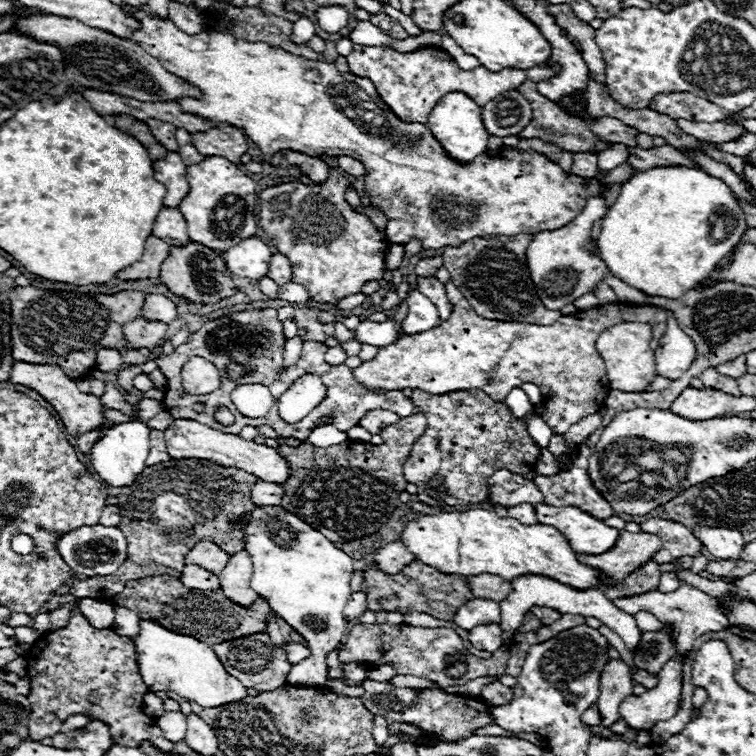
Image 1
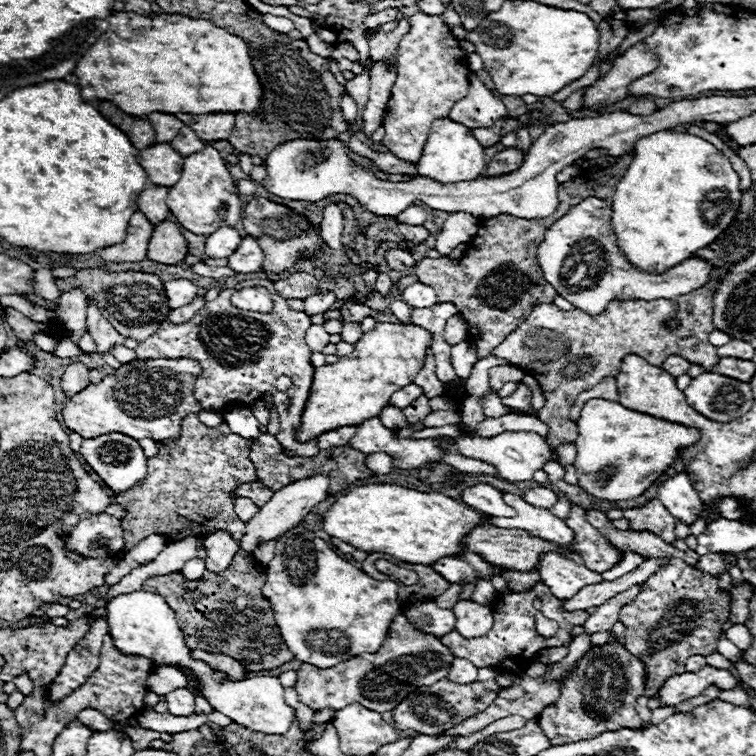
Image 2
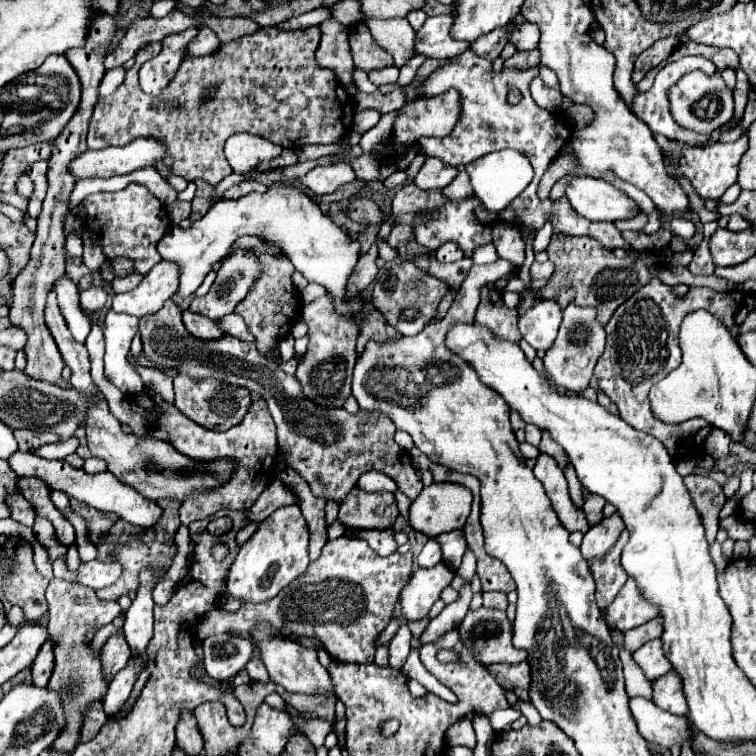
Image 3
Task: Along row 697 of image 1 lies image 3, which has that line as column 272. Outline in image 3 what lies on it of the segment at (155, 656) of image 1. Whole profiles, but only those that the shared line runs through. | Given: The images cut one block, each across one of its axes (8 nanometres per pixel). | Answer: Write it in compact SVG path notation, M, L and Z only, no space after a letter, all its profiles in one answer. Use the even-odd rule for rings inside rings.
M284 180L268 186L264 194L250 192L238 200L222 198L188 230L174 226L166 232L166 236L158 242L158 252L164 260L178 262L182 270L178 294L182 298L194 294L212 266L230 252L230 246L238 238L246 234L264 238L272 246L278 246L308 282L322 284L332 294L336 310L340 314L356 314L362 308L360 296L354 296L348 302L344 298L350 270L354 270L360 256L360 244L356 240L350 240L332 220L326 220L320 206L304 192L304 188L286 184Z

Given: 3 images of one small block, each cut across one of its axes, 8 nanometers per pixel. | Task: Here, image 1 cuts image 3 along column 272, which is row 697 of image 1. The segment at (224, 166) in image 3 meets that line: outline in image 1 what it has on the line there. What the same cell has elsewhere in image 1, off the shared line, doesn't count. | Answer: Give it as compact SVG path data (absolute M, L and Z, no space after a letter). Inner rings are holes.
M72 612L66 628L42 634L32 646L28 654L28 680L32 686L27 697L32 706L32 712L28 716L29 738L32 740L40 742L46 736L54 736L60 732L60 726L68 716L84 714L92 720L106 722L110 726L112 738L118 745L138 748L142 740L150 740L162 752L174 754L174 742L166 740L164 732L156 724L156 718L144 714L142 710L142 698L148 692L148 686L144 684L138 670L134 642L126 636L118 636L112 628L92 628L80 612Z

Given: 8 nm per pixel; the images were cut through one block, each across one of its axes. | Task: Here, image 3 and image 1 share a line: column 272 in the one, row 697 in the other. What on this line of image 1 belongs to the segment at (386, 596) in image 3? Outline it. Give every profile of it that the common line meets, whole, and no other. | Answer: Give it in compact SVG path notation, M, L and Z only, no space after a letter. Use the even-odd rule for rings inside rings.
M622 660L606 662L606 668L602 670L602 678L600 678L602 694L598 696L598 702L596 702L598 704L598 712L602 716L602 726L608 728L620 718L620 702L632 694L632 688L634 688L634 680L630 676L630 668Z

